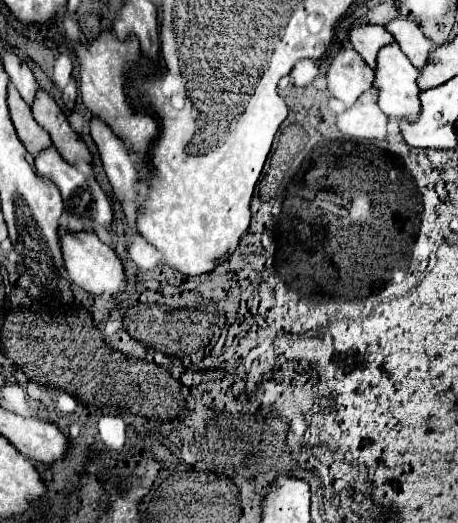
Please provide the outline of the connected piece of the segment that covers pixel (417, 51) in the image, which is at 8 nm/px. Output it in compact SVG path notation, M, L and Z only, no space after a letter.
M405 17L393 19L391 23L385 25L385 29L395 35L395 39L399 43L399 47L403 49L403 53L421 71L423 65L427 65L427 53L431 53L431 49L435 49L435 43L421 33L417 23L409 21Z

